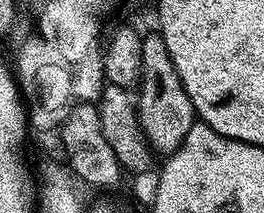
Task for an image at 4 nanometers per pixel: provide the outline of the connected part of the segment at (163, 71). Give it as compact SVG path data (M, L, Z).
M153 31L150 37L147 35L141 37L141 71L139 74L139 86L141 85L141 94L138 92L135 97L137 107L137 119L139 127L149 148L157 155L168 155L175 152L187 139L187 131L195 124L195 114L191 99L187 99L187 91L183 91L183 83L179 79L179 73L175 71L175 65L171 63L171 55L167 51L167 43L163 43L160 32Z

